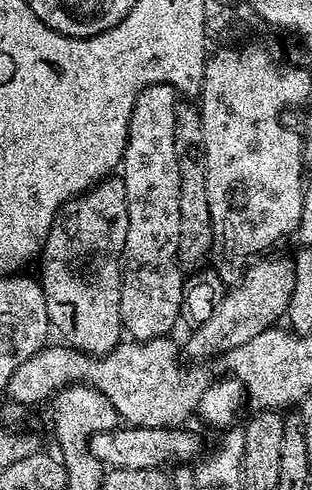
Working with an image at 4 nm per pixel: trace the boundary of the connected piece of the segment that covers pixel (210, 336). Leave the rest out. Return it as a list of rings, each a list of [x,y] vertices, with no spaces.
[[[283,255],[273,256],[256,258],[247,265],[243,273],[245,275],[241,275],[238,282],[233,285],[236,286],[224,294],[216,312],[209,320],[190,332],[186,345],[183,345],[186,356],[188,353],[195,358],[192,360],[207,361],[203,359],[227,354],[238,346],[245,345],[246,341],[251,341],[260,333],[270,330],[276,324],[274,322],[286,314],[293,293],[295,263],[293,259],[291,261]]]

